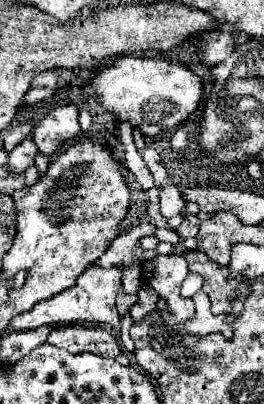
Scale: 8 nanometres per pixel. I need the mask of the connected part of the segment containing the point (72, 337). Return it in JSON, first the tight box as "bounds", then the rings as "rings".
{"bounds":[47,326,121,358],"rings":[[[63,326],[53,328],[47,336],[47,342],[65,348],[73,354],[79,352],[93,352],[105,358],[117,358],[121,354],[121,346],[117,336],[103,328],[85,328],[85,326]]]}

